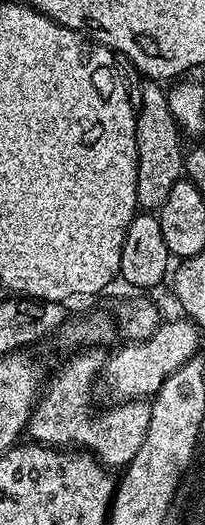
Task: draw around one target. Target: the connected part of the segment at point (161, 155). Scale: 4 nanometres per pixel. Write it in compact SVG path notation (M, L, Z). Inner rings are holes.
M151 79L142 84L142 103L136 109L136 181L135 195L139 208L146 211L156 211L165 205L165 201L174 183L183 178L184 149L180 145L182 130L177 125L174 115L170 111L168 93L161 82Z

